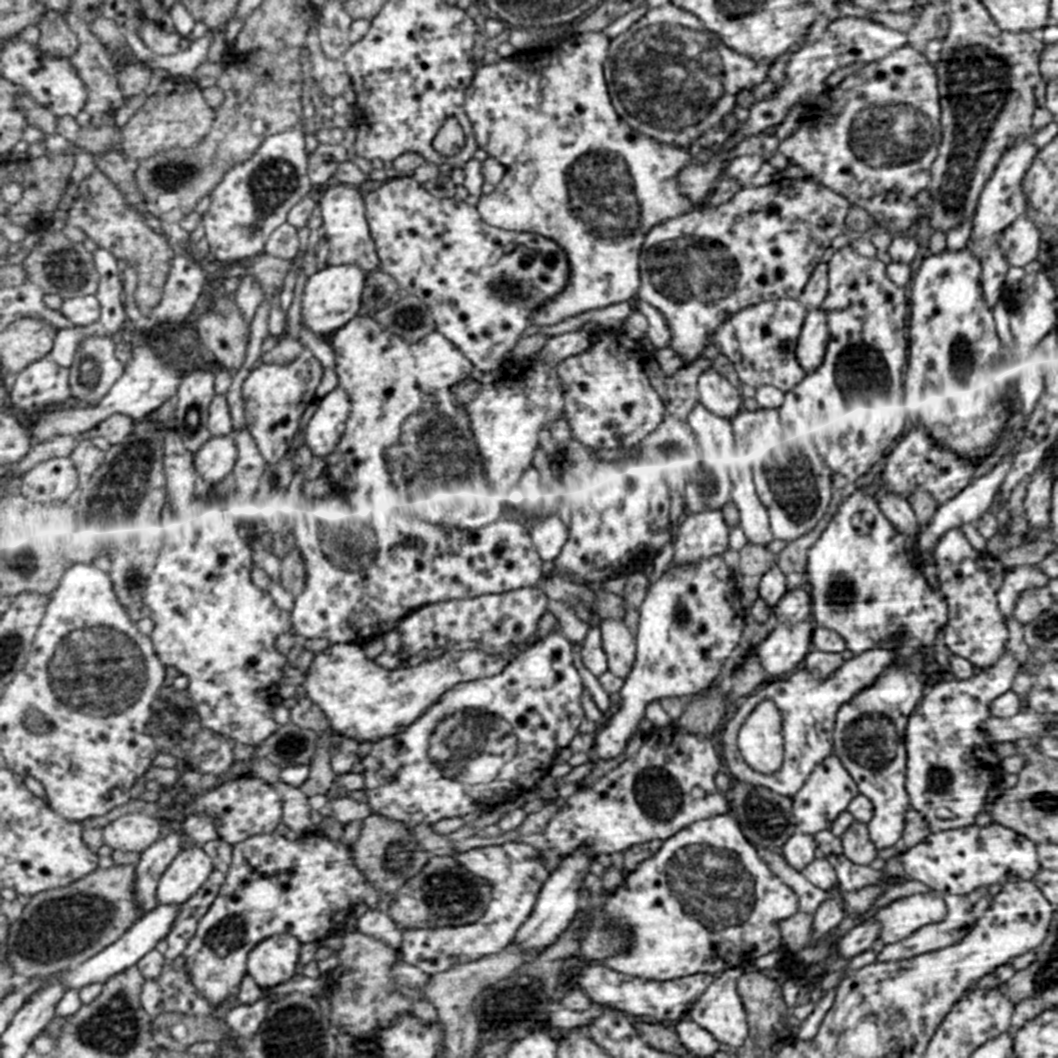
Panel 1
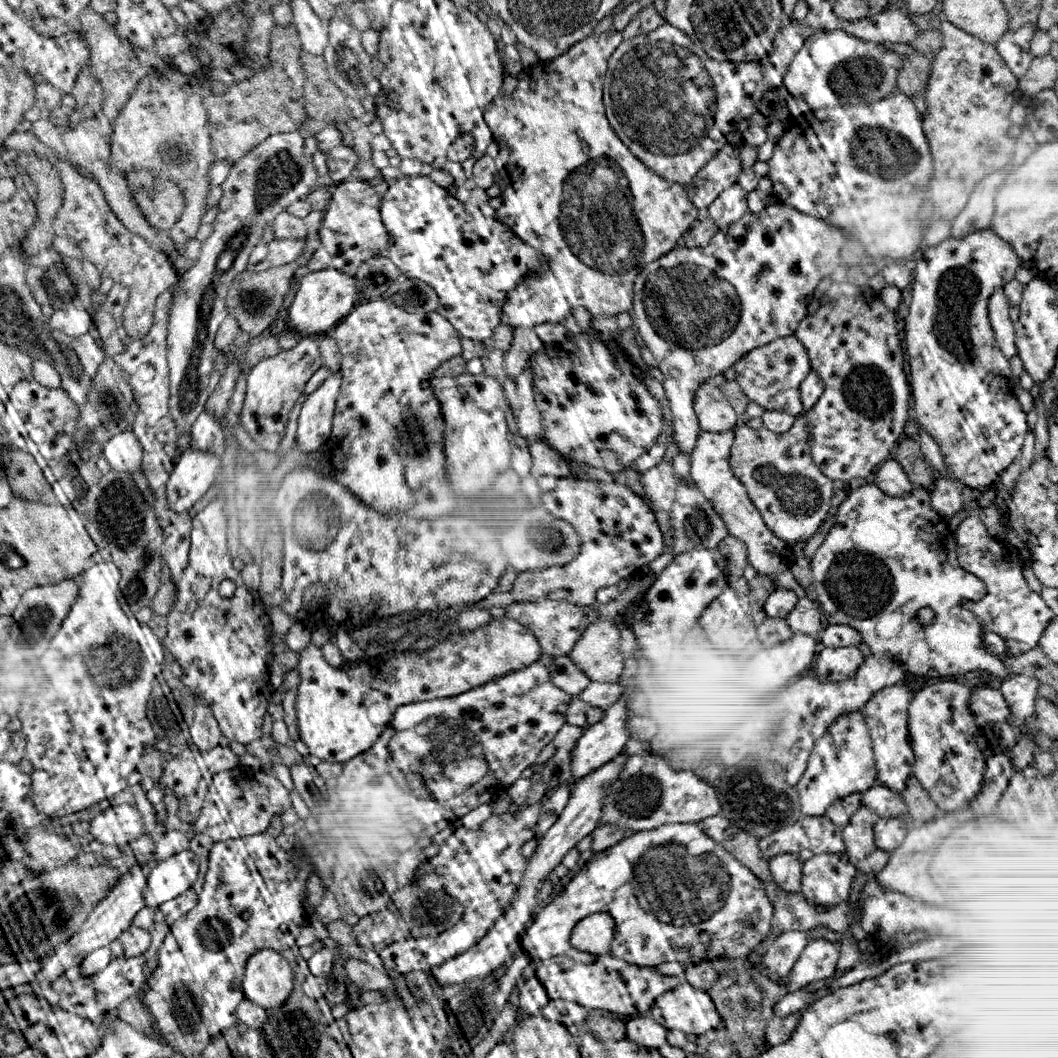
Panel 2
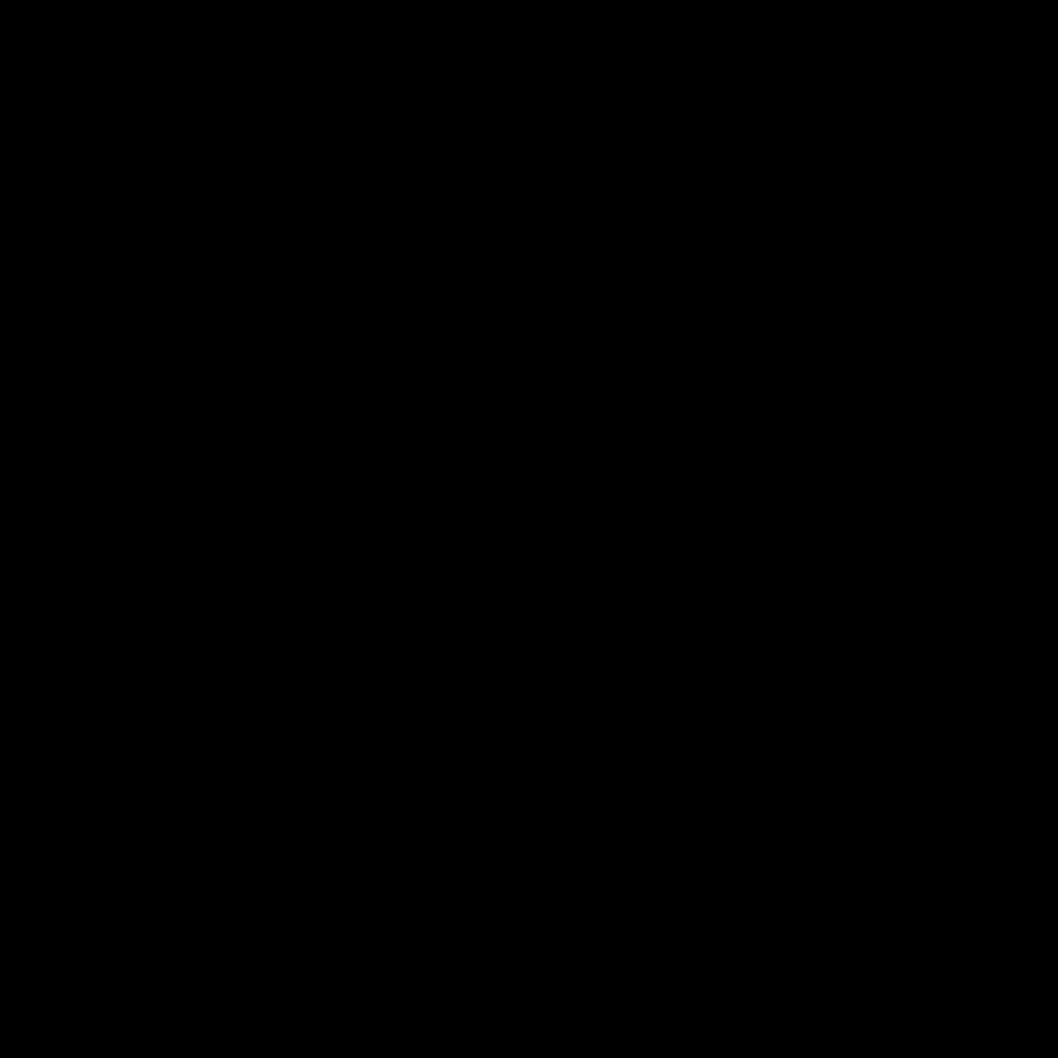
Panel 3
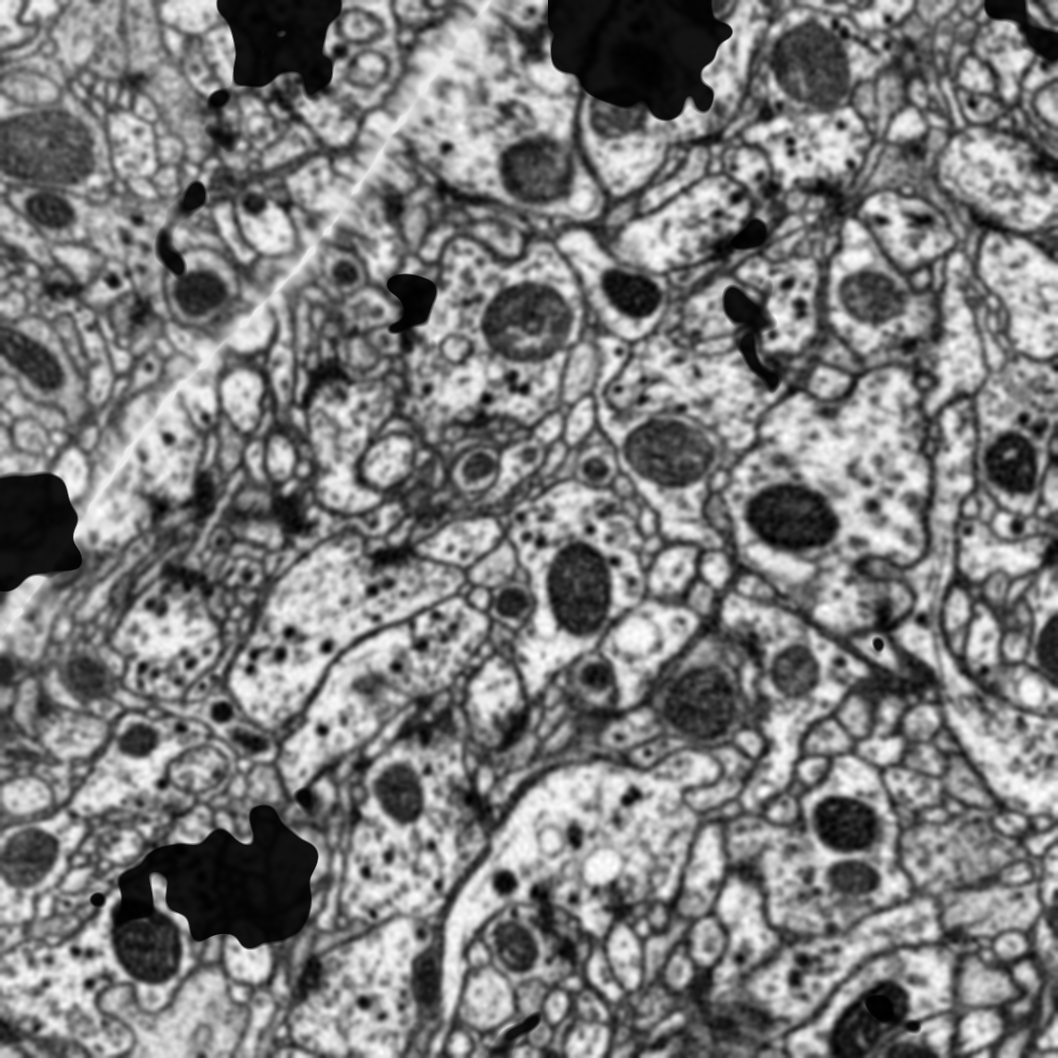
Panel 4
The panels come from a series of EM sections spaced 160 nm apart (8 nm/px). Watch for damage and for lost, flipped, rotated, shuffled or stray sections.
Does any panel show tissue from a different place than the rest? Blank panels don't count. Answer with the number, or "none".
none

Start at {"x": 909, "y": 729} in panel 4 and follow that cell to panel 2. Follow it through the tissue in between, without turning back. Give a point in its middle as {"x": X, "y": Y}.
{"x": 1020, "y": 692}

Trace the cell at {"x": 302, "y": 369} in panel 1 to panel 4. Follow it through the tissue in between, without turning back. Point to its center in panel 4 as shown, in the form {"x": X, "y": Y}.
{"x": 240, "y": 396}

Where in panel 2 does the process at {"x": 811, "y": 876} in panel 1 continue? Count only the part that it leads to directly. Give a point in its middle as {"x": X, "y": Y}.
{"x": 827, "y": 880}

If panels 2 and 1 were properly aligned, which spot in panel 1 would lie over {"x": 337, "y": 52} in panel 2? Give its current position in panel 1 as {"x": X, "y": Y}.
{"x": 327, "y": 55}

